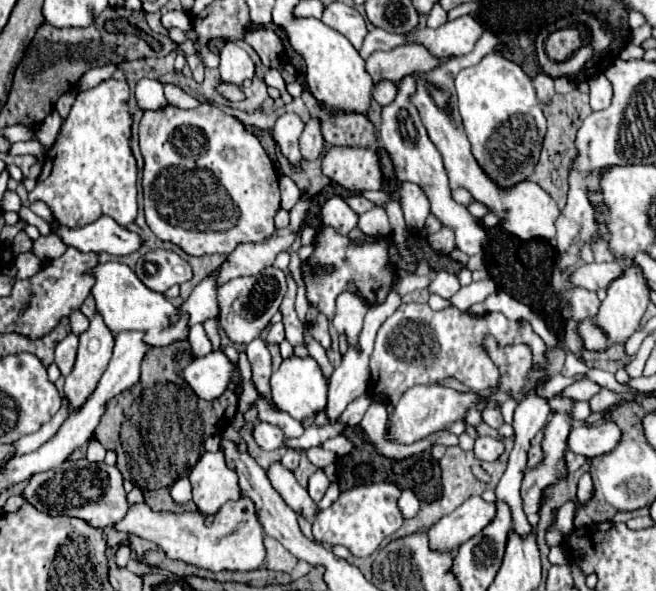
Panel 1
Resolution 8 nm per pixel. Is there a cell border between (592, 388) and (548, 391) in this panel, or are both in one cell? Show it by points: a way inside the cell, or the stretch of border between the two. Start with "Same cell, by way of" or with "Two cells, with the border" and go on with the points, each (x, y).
Two cells, with the border (560, 394), (561, 390), (565, 390), (567, 386), (571, 386), (571, 384), (574, 384), (575, 382), (579, 382), (586, 378)

